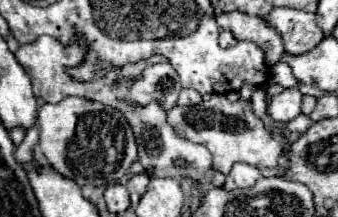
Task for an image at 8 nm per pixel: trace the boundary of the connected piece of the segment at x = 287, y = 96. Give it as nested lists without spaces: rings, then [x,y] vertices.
[[[286,88],[282,94],[272,96],[268,104],[268,114],[276,122],[290,122],[300,114],[302,106],[302,92],[298,88]]]

